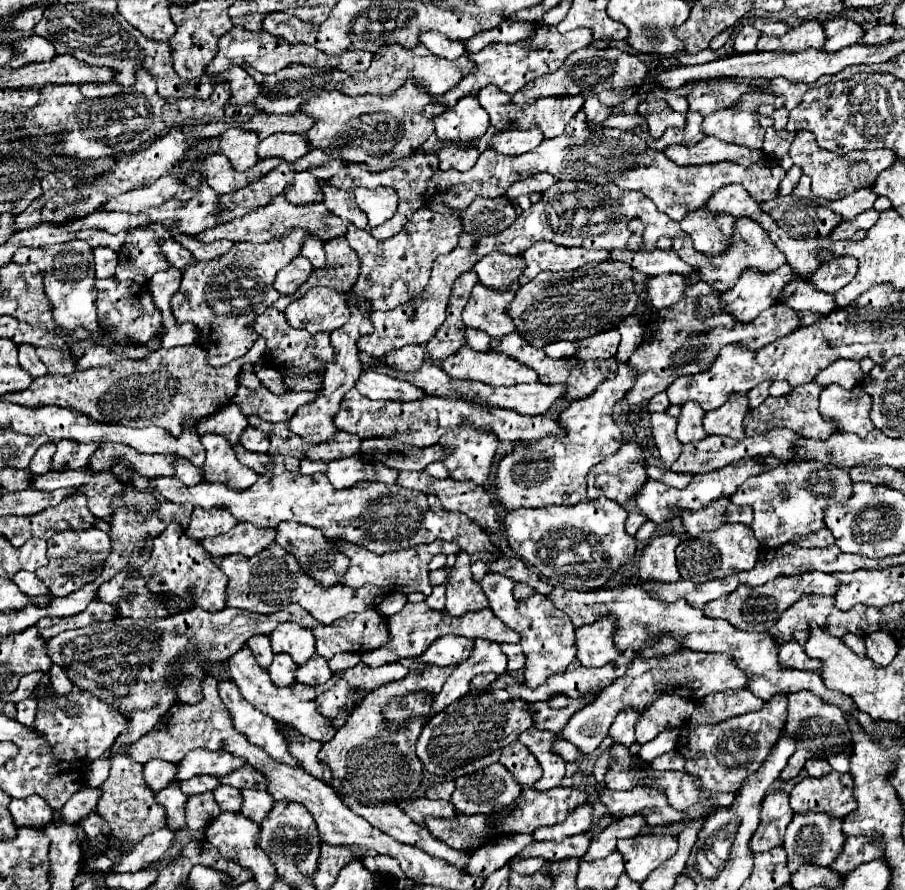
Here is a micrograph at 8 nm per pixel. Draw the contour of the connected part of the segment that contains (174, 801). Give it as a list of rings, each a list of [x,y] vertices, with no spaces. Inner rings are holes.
[[[172,781],[172,785],[166,785],[154,797],[156,797],[156,803],[160,803],[162,807],[166,807],[168,827],[174,829],[174,831],[182,829],[186,825],[186,821],[184,821],[184,807],[186,807],[186,799],[188,797],[180,791],[178,783]]]

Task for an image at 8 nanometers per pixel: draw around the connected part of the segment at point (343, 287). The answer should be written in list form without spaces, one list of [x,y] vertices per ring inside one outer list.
[[[344,235],[326,241],[324,251],[326,251],[328,271],[314,271],[308,281],[312,281],[312,287],[324,285],[336,289],[338,293],[346,293],[356,283],[360,273],[360,261],[356,253],[352,251]]]

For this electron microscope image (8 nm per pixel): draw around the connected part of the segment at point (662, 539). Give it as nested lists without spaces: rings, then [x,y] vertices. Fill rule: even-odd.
[[[672,531],[658,533],[650,539],[646,547],[638,551],[638,567],[642,581],[678,581],[680,573],[676,567],[674,549],[678,547],[680,539]]]

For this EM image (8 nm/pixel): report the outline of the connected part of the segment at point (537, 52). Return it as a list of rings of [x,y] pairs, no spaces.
[[[540,23],[536,27],[536,33],[532,37],[522,39],[522,41],[516,43],[516,47],[518,49],[524,49],[524,51],[512,51],[512,45],[510,43],[490,43],[482,51],[472,53],[470,59],[476,63],[474,71],[468,77],[464,77],[454,89],[450,89],[448,93],[440,95],[438,99],[446,107],[452,107],[460,97],[470,95],[470,93],[476,93],[478,89],[482,89],[486,85],[496,85],[504,93],[514,95],[528,81],[532,81],[532,79],[536,79],[536,77],[540,77],[544,73],[556,71],[572,51],[578,51],[582,47],[588,47],[590,41],[592,41],[592,31],[590,29],[574,29],[574,31],[568,31],[566,35],[562,35],[562,33],[558,33],[556,27]]]

